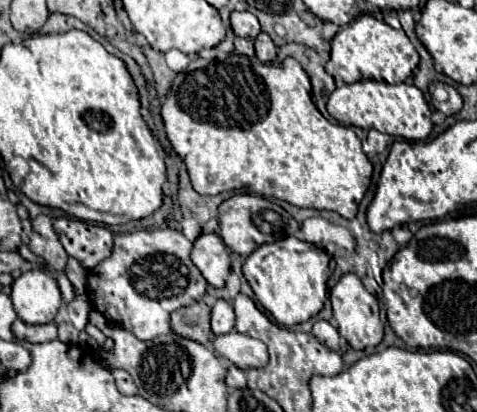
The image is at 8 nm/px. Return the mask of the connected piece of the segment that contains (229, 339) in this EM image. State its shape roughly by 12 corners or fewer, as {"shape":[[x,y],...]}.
{"shape":[[239,331],[219,335],[213,347],[239,369],[263,367],[267,347]]}

